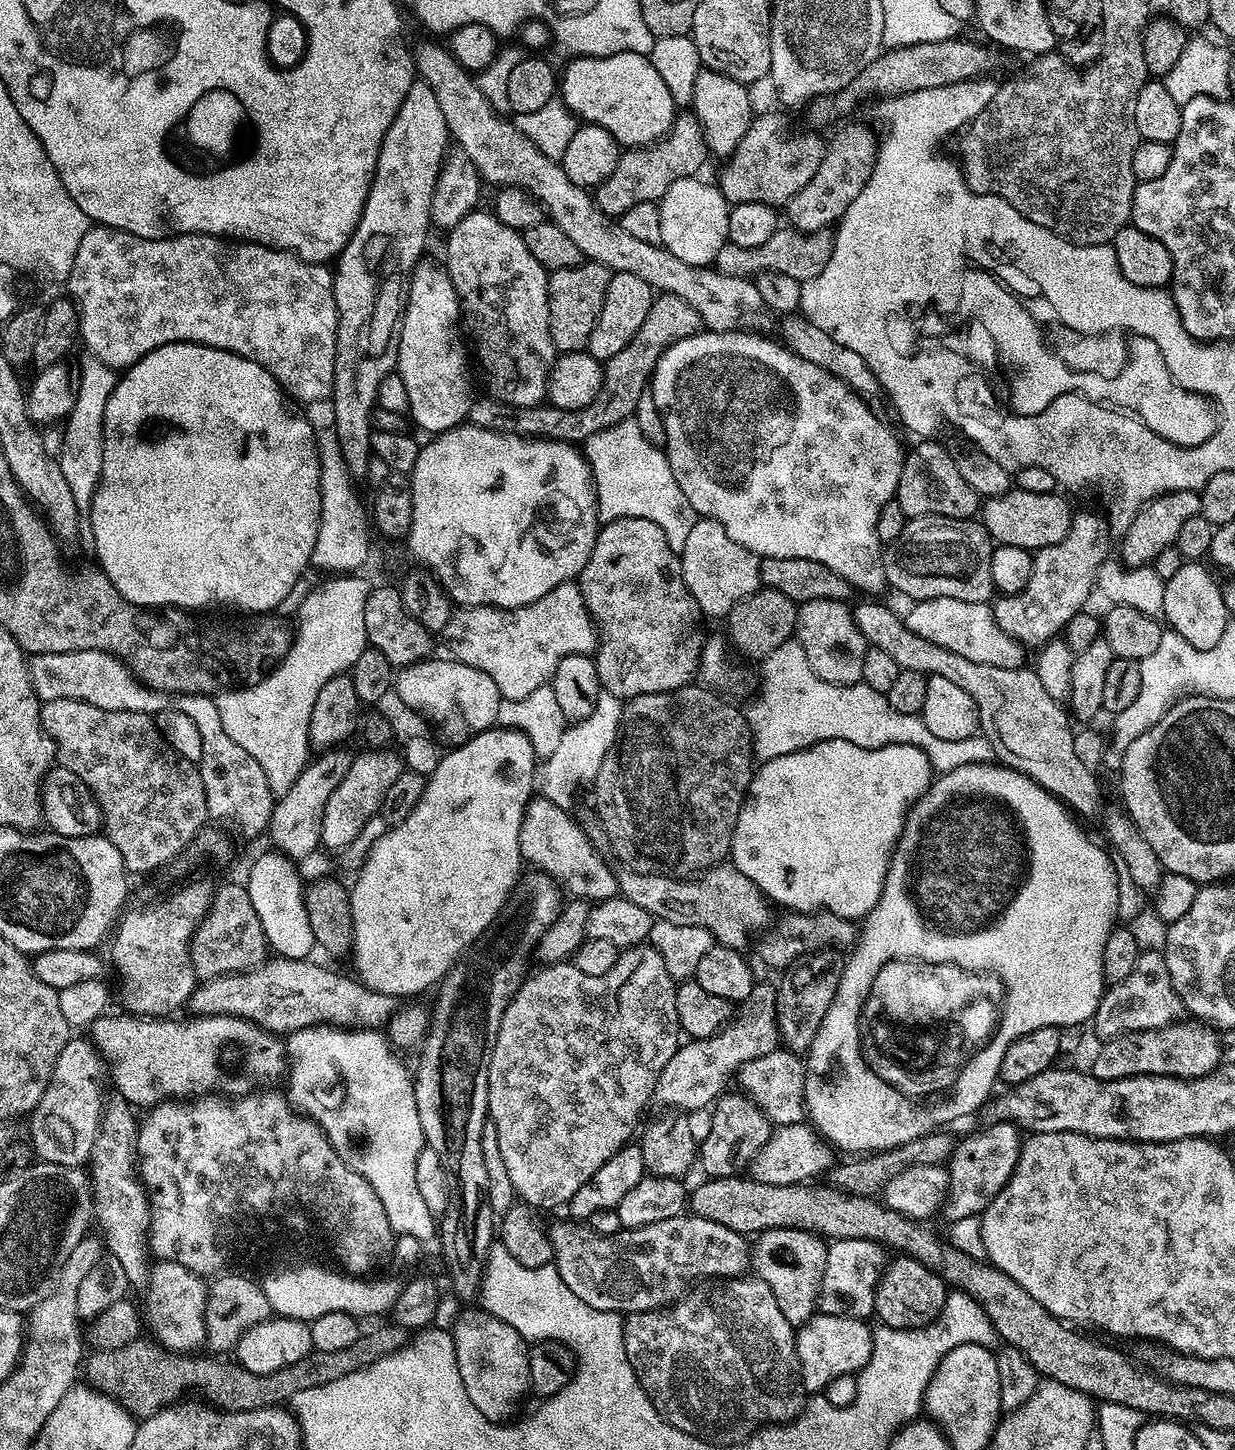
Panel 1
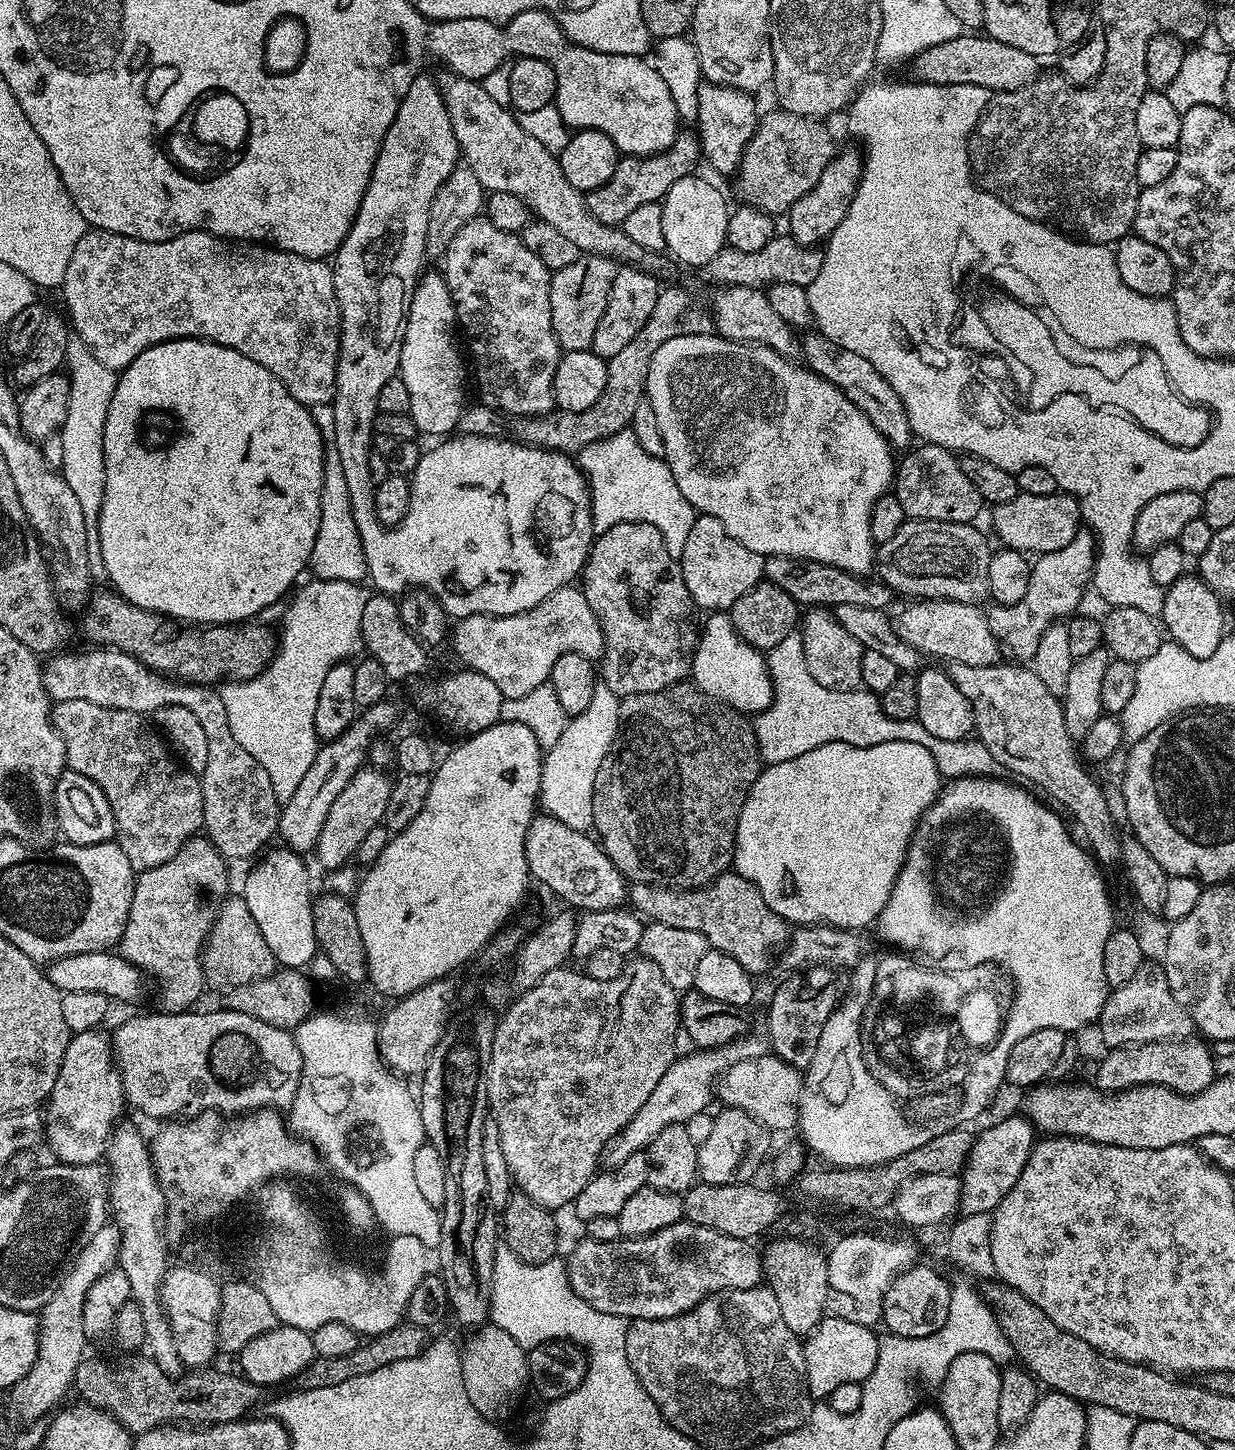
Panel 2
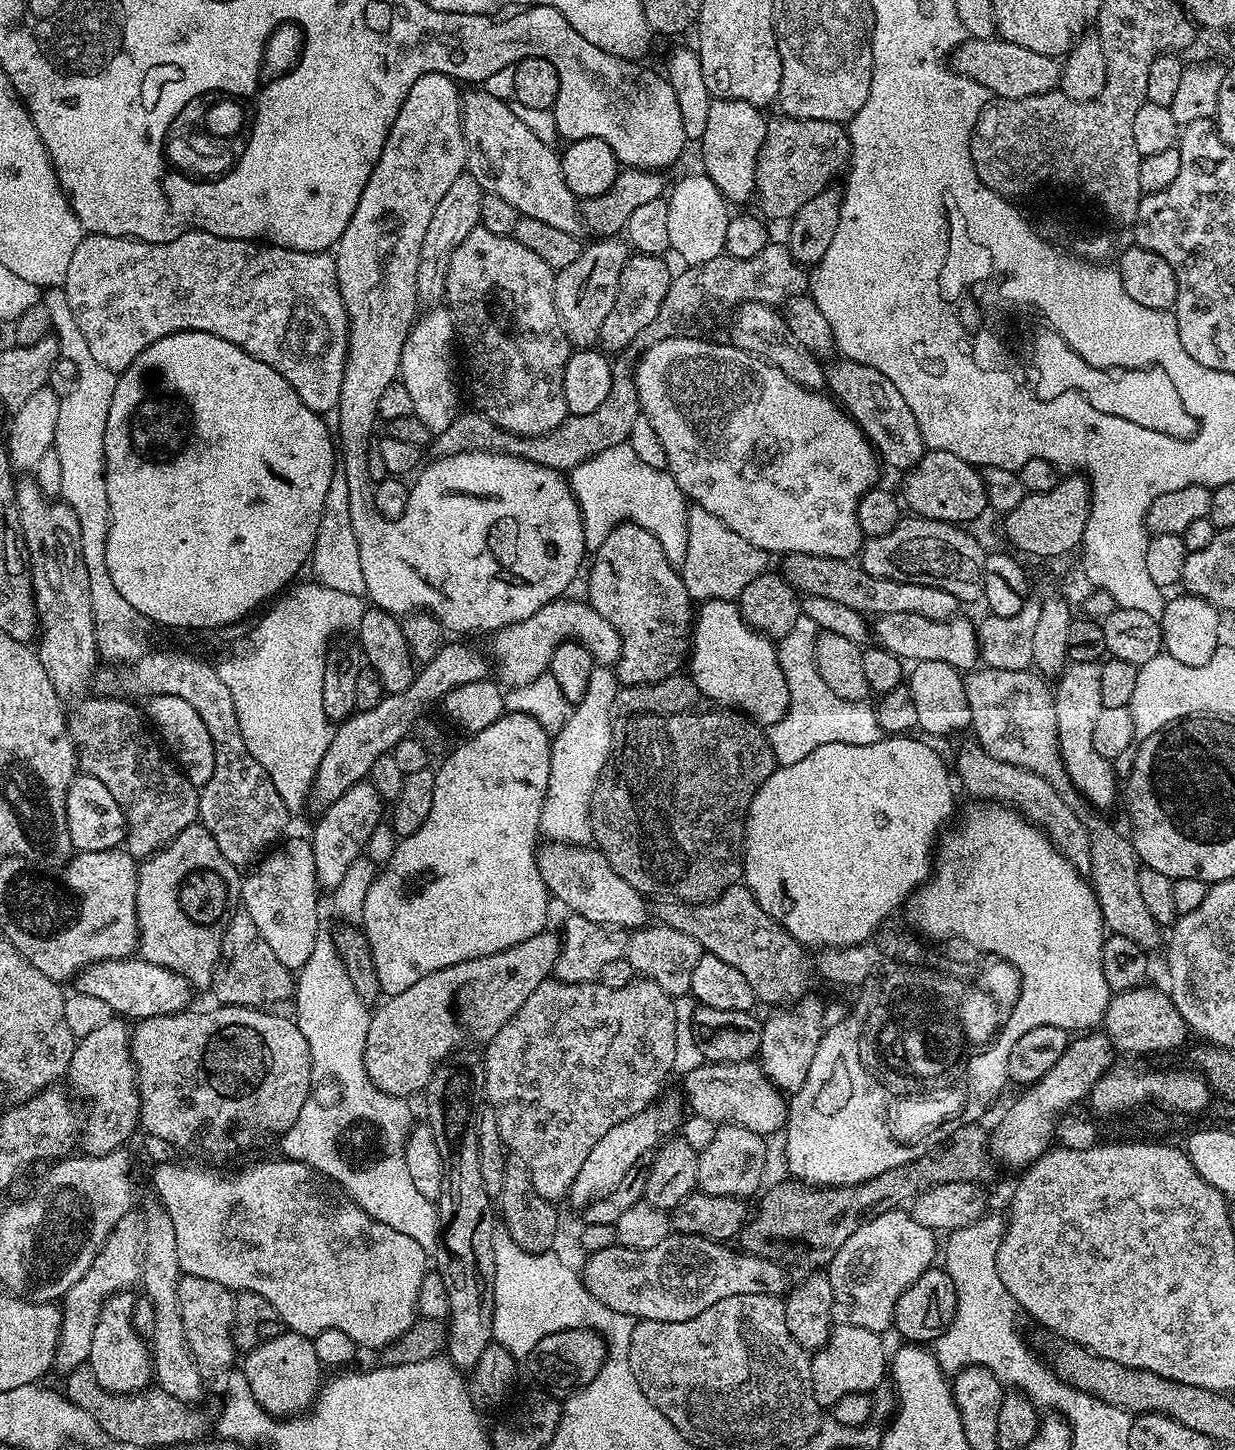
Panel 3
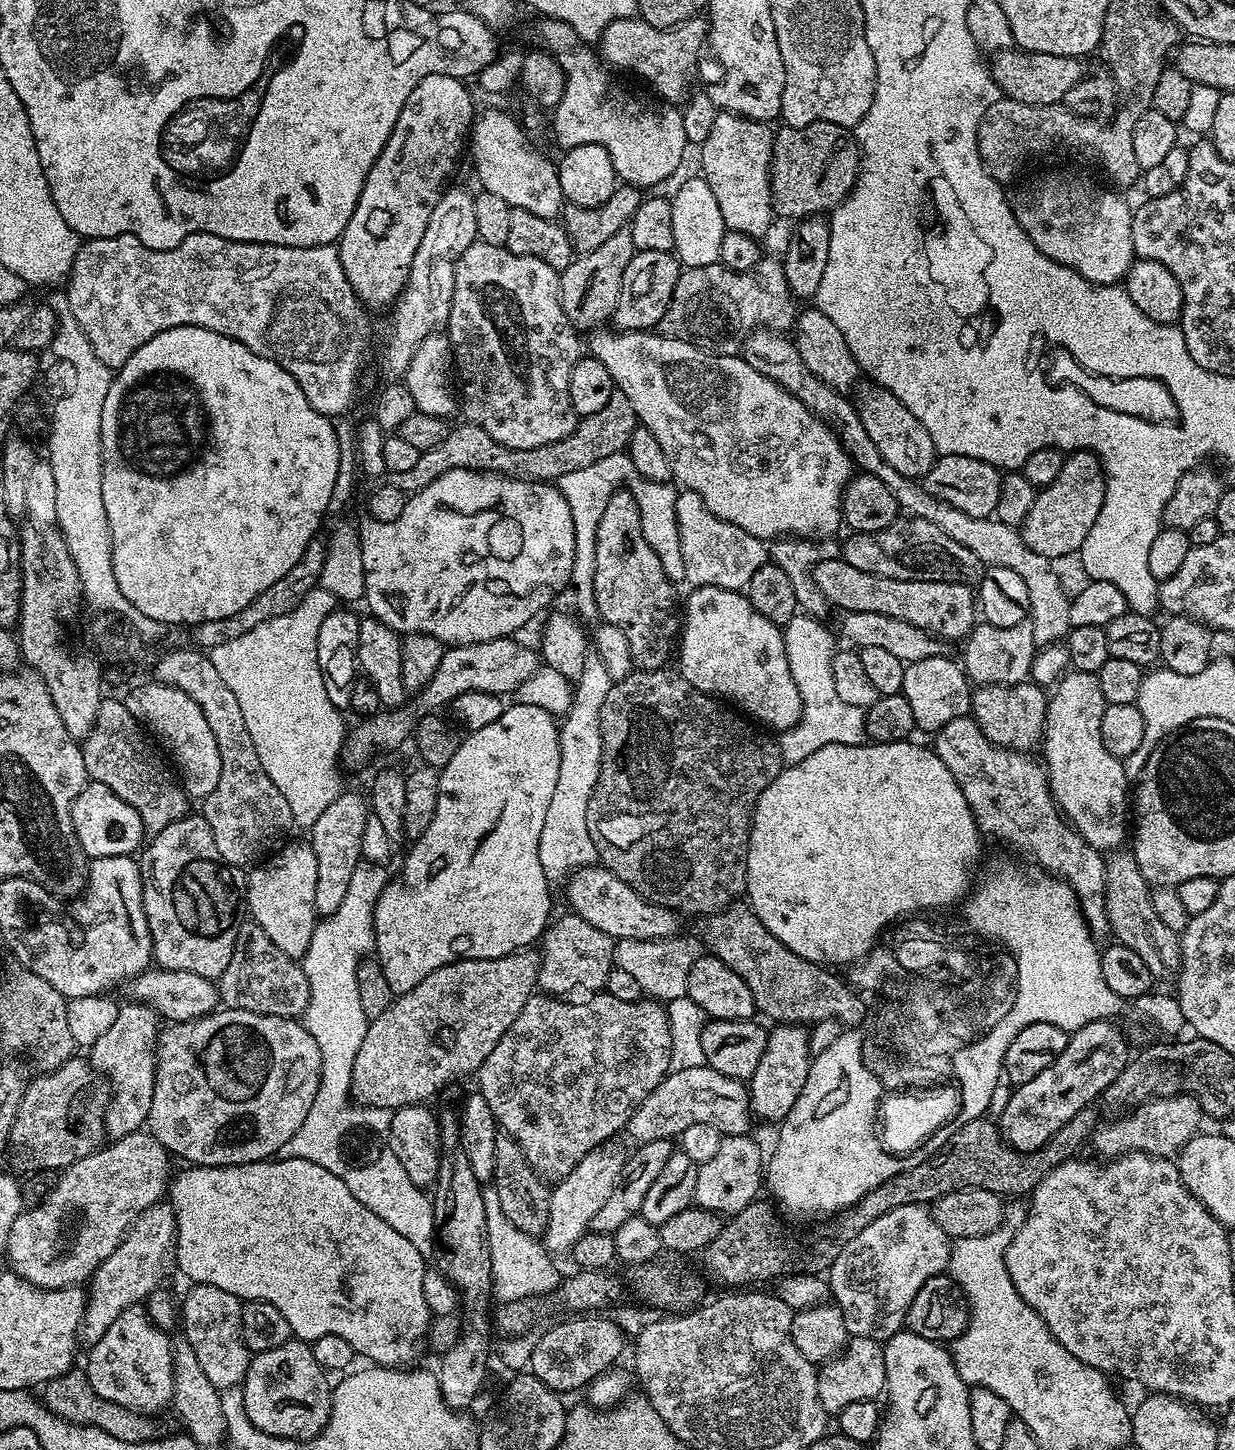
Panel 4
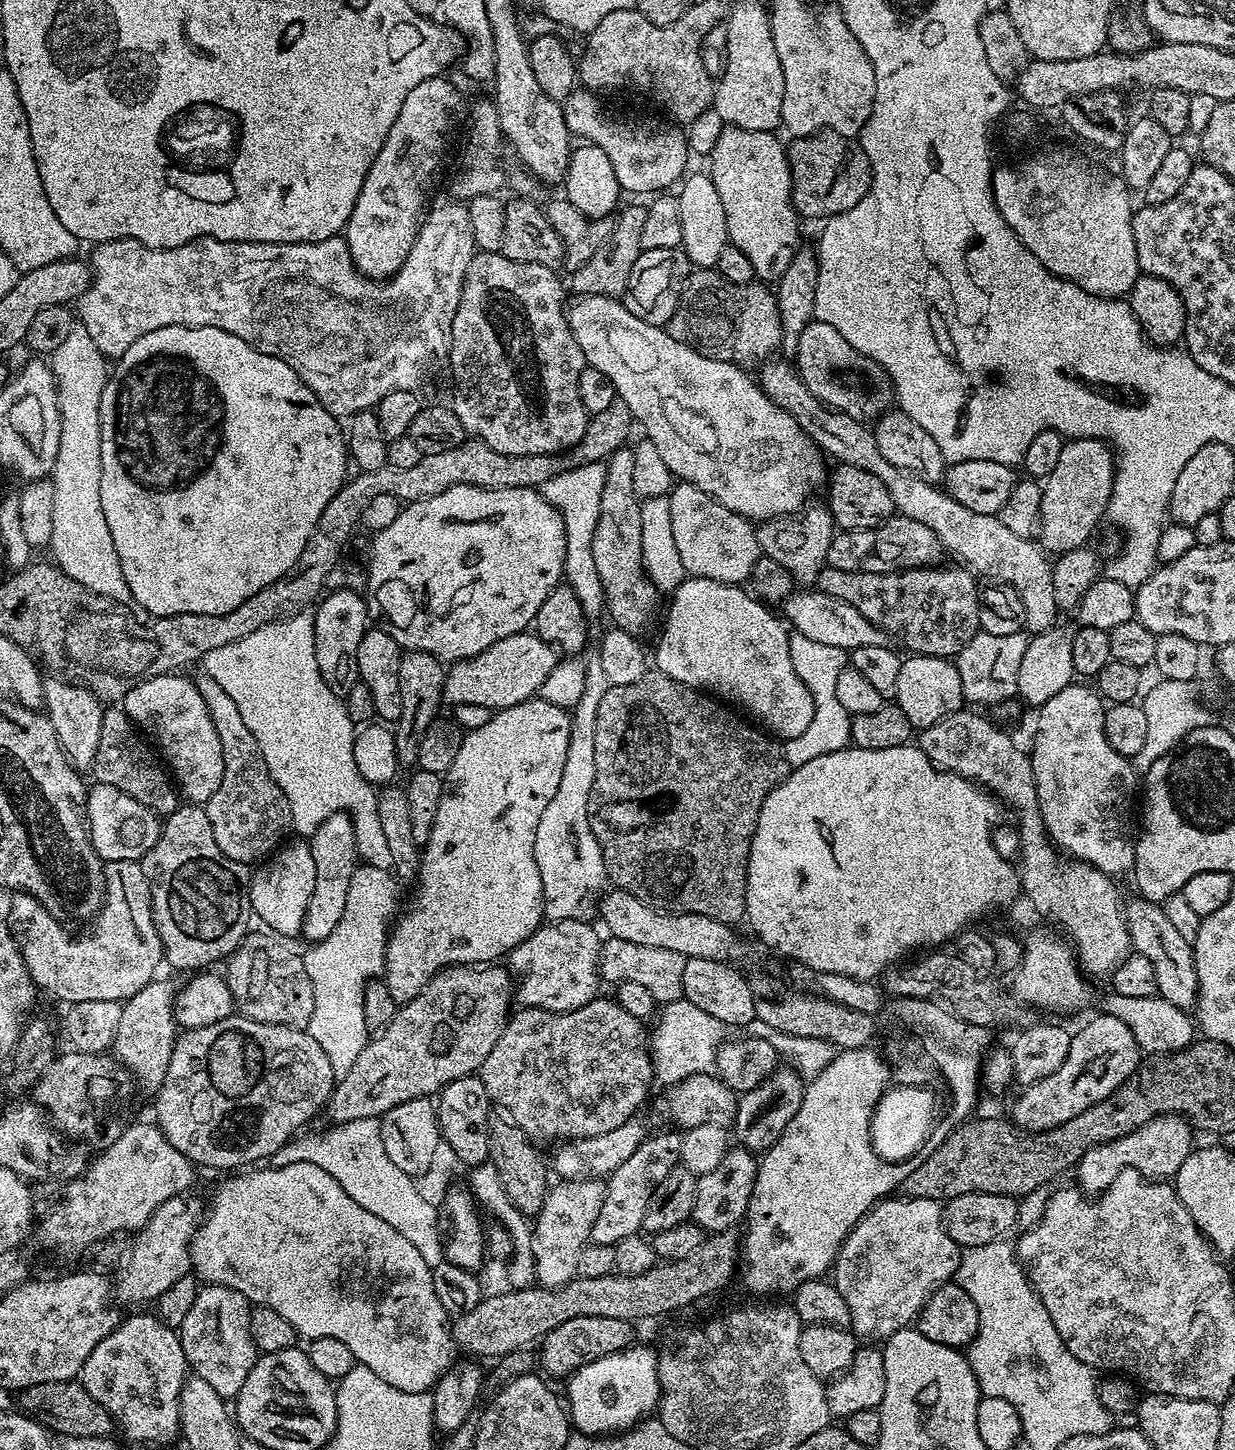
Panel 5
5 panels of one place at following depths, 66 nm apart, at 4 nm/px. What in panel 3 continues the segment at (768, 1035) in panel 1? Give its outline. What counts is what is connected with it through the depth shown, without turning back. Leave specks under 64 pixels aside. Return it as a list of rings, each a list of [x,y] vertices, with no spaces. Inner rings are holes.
[[[653,1103],[645,1112],[639,1112],[634,1118],[626,1118],[626,1122],[618,1122],[618,1126],[610,1129],[593,1146],[586,1162],[582,1162],[582,1170],[578,1170],[578,1178],[574,1178],[570,1186],[567,1203],[572,1203],[577,1210],[583,1210],[595,1200],[606,1198],[610,1190],[614,1190],[614,1186],[622,1182],[622,1177],[626,1175],[626,1170],[630,1170],[630,1166],[645,1159],[661,1141],[671,1137],[679,1129],[682,1123],[679,1110],[672,1104],[660,1103]]]

